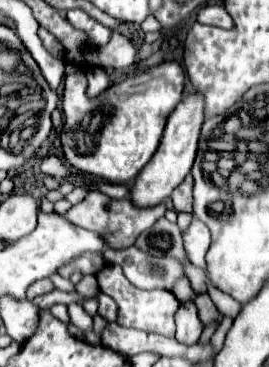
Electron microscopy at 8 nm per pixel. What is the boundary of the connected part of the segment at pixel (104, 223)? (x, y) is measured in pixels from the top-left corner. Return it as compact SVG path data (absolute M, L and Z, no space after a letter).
M92 190L92 192L88 192L88 196L80 204L72 206L64 214L64 218L68 222L76 224L76 226L86 228L86 230L94 230L94 232L98 230L98 234L108 242L110 248L128 248L128 246L134 244L138 234L148 230L158 218L162 218L166 214L166 210L168 210L166 202L160 202L160 204L156 204L152 208L140 208L128 198L126 200L112 200L106 194L102 194L98 190Z

